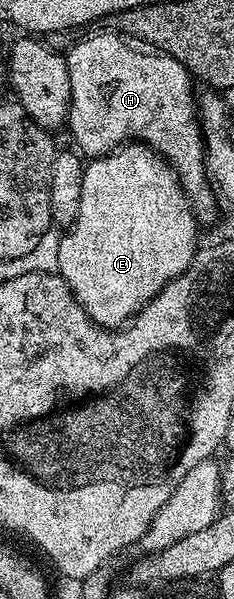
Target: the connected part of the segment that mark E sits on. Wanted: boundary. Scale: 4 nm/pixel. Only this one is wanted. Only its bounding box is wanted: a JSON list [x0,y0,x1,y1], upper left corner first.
[57,141,200,329]

